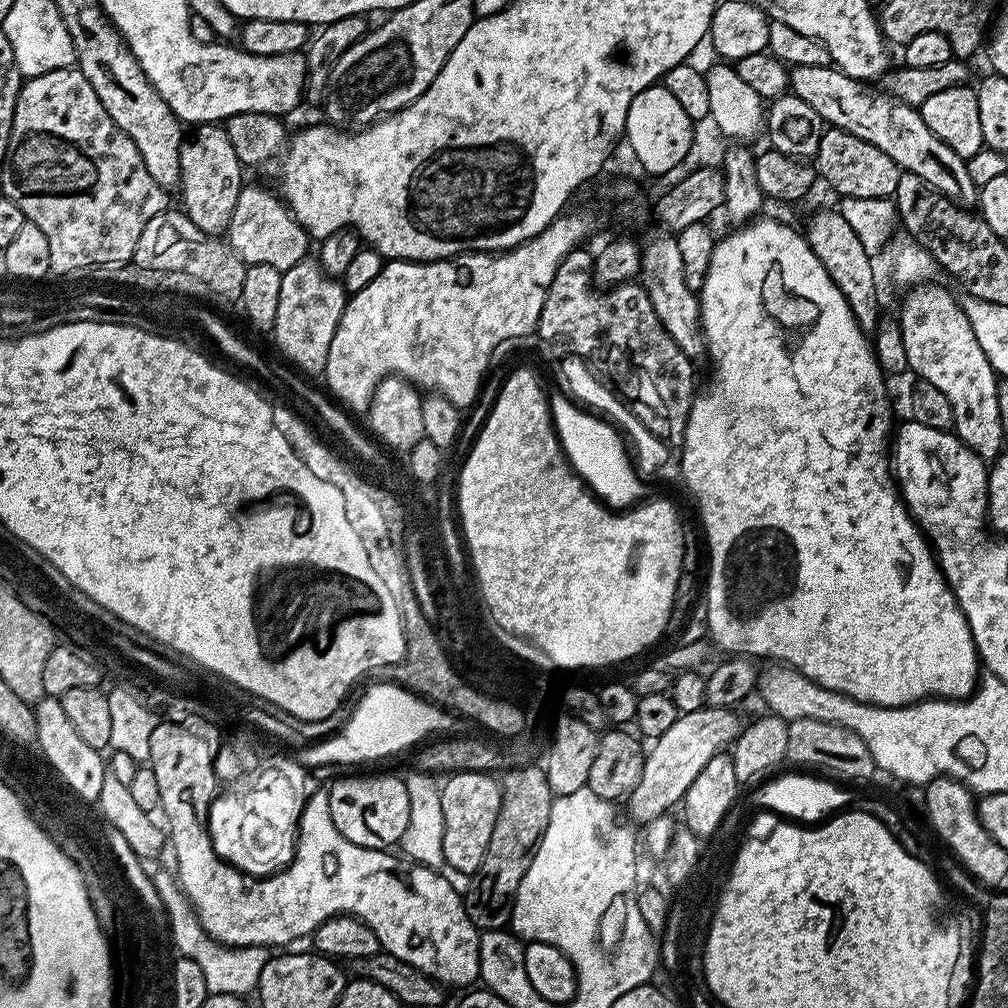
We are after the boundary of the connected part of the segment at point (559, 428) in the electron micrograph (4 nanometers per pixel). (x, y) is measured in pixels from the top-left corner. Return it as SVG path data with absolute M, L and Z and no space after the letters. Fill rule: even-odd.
M565 393L562 394L551 395L549 408L552 410L553 427L569 464L607 507L624 510L635 505L642 498L643 479L629 451L627 454L624 448L621 433L609 421L582 409Z

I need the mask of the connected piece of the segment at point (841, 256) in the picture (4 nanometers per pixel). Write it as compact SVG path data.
M840 211L816 212L808 220L806 231L807 247L812 249L813 256L820 259L820 264L826 266L828 279L842 290L854 318L865 330L875 329L881 317L882 309L876 305L876 272L872 269L873 257L862 248L862 242L854 229L846 222Z

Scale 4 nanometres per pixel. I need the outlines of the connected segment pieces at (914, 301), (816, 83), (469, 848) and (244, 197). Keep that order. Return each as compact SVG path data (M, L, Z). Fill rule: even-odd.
M925 282L909 287L908 297L898 313L898 321L902 334L902 343L906 348L908 367L919 379L930 382L930 386L938 386L950 406L954 410L952 428L956 437L970 450L977 452L985 462L995 461L1006 444L1002 434L1002 418L998 418L998 377L990 366L982 346L978 346L978 338L974 334L974 326L970 326L970 318L966 318L961 301L955 300L942 285L937 282Z
M795 66L790 72L791 95L808 103L825 125L841 128L870 146L878 146L901 170L918 174L929 186L939 190L947 200L955 200L961 206L972 206L978 200L978 184L972 181L969 165L920 116L917 109L887 91L875 92L875 87L850 78L835 66Z
M453 772L445 780L448 781L440 784L444 863L456 872L475 874L484 861L486 846L490 846L494 822L498 822L498 810L502 806L500 781L487 772Z
M245 186L238 194L226 242L244 259L245 265L274 266L274 270L285 272L290 266L298 266L298 262L309 255L310 237L296 217L289 213L279 195L271 196L264 188Z

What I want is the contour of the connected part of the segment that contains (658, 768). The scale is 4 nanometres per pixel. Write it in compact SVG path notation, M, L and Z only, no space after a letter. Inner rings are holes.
M707 706L677 715L674 726L666 730L657 740L651 741L644 757L642 776L634 786L632 795L627 797L628 812L636 820L647 822L656 816L669 813L670 808L679 805L684 799L690 782L698 778L702 766L710 758L721 755L726 746L740 735L742 720L735 716L732 708L709 708Z

